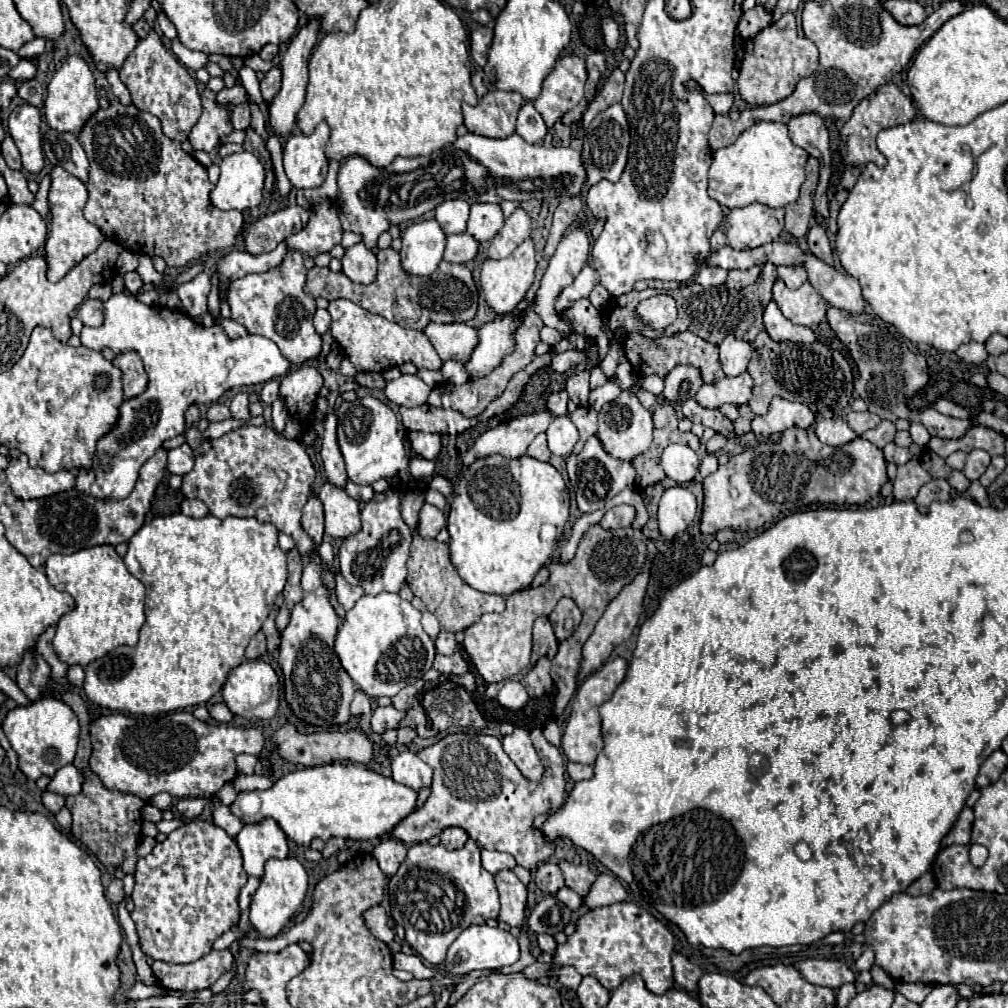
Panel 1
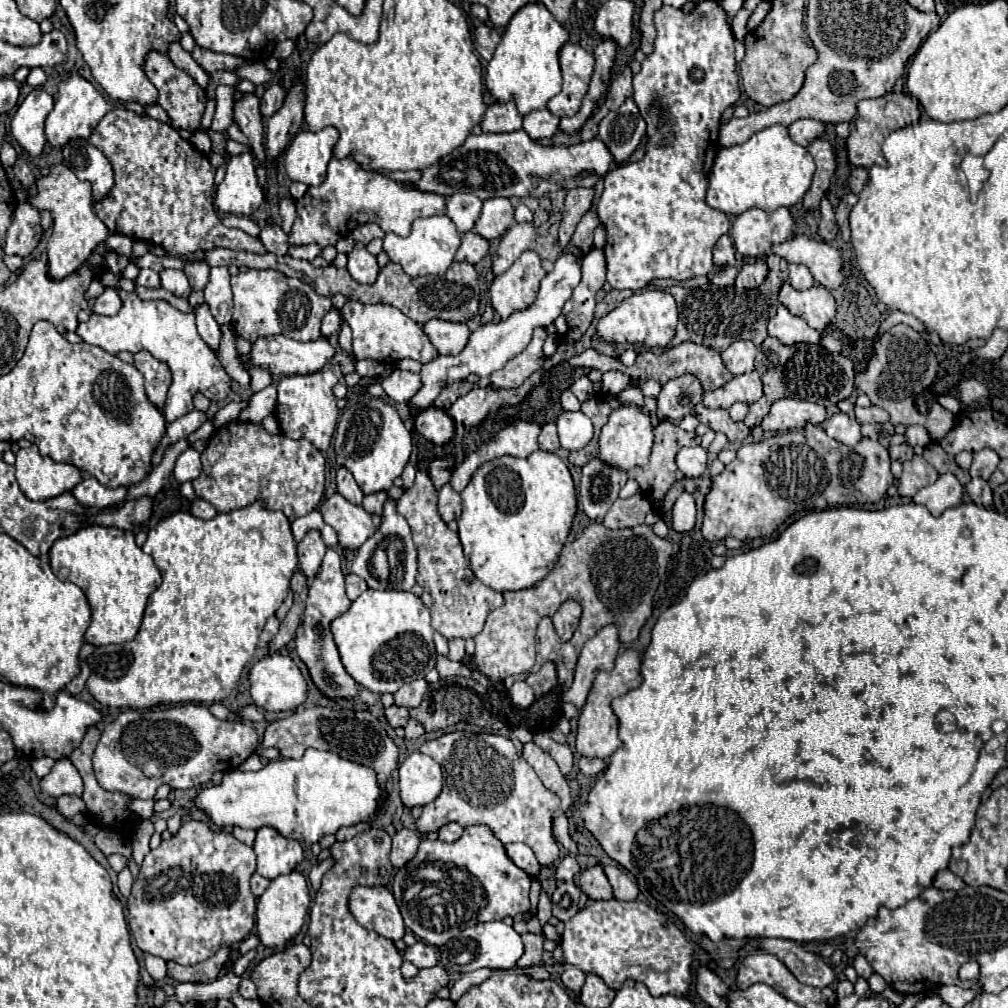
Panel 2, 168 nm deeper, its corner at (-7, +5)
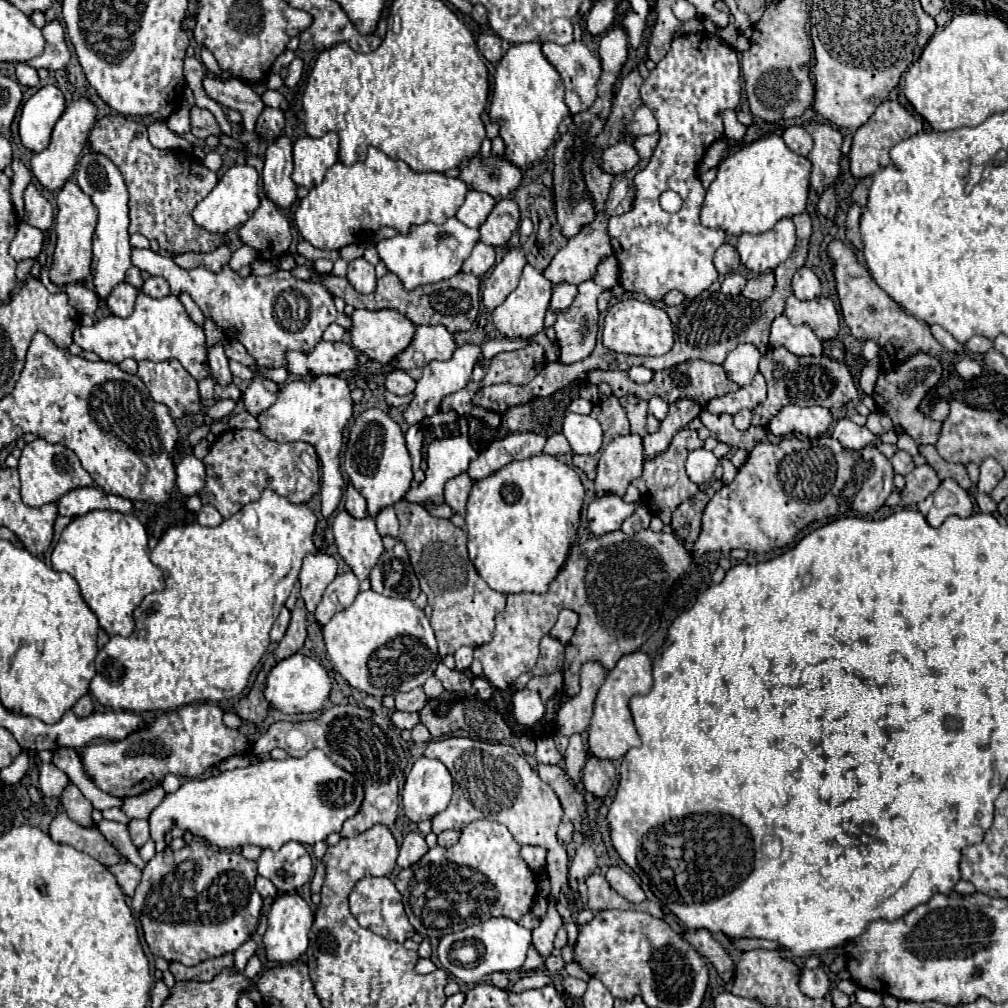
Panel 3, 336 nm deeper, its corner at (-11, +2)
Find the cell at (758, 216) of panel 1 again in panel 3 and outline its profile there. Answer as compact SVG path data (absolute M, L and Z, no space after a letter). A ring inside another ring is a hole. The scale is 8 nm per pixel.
M790 218L780 220L770 232L764 234L742 234L738 238L738 254L742 264L752 272L770 272L784 258L788 258L796 244L794 222Z

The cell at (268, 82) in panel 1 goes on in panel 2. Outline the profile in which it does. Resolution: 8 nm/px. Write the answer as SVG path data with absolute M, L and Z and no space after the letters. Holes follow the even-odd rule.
M270 83L262 95L262 105L260 105L262 117L270 117L274 111L278 111L282 107L284 97L286 97L284 87L280 83Z

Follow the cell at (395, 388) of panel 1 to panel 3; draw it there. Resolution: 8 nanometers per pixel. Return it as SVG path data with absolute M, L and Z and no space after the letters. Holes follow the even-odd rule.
M392 370L386 378L386 388L396 396L408 396L414 392L416 382L404 370Z

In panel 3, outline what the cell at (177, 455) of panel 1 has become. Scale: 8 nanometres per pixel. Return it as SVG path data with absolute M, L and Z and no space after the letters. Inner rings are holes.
M186 456L178 462L176 466L176 486L184 496L194 496L200 494L200 490L204 488L204 464L202 460L198 460L196 456Z

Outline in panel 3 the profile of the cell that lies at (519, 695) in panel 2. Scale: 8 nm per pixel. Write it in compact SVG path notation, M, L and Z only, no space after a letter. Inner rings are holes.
M528 688L518 690L514 694L512 706L514 706L514 718L522 726L532 726L544 716L544 704L540 696Z

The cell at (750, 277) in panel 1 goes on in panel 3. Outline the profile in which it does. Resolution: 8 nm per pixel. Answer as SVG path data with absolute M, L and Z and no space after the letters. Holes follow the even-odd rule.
M766 272L766 274L758 276L758 278L748 280L742 294L746 298L750 298L750 300L766 300L766 298L772 296L772 290L774 290L774 274Z

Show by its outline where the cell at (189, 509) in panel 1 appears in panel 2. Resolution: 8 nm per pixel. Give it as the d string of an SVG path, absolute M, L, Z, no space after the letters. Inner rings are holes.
M196 497L196 499L192 501L192 509L190 509L190 513L192 513L194 517L200 517L200 519L212 519L212 517L216 515L216 509L214 509L208 501Z

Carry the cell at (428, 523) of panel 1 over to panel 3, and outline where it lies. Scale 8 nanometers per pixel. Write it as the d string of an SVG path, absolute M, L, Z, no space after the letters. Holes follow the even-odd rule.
M468 472L458 474L456 478L448 480L444 496L446 496L446 504L450 504L456 514L464 516L464 512L466 512L466 500L468 500L472 484L474 484L474 480L468 476Z

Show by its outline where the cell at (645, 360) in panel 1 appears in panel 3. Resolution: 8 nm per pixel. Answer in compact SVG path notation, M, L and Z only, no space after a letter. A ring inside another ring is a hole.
M688 360L688 362L682 362L678 366L672 366L672 368L666 368L666 370L660 370L654 374L652 382L648 384L636 384L628 378L628 372L622 370L608 370L608 372L602 372L602 370L594 370L590 372L588 380L592 384L610 384L612 388L612 394L614 396L626 396L626 394L632 394L632 396L638 396L642 400L650 400L652 396L660 396L662 400L666 400L668 404L680 400L680 398L690 398L694 402L698 402L700 406L706 406L712 398L716 396L724 396L724 394L730 394L730 392L736 392L740 386L736 382L732 382L724 368L720 364L710 364L710 362L704 362L704 360Z

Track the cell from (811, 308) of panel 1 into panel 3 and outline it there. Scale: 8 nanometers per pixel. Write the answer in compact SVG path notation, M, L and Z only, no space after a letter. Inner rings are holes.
M794 294L786 300L784 314L792 324L808 324L820 340L836 338L840 330L840 318L830 298L818 296L814 300L798 300Z

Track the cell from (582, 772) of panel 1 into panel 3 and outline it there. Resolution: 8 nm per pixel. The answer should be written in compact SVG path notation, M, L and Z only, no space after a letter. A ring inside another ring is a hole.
M594 756L588 758L582 770L582 784L586 792L590 792L596 798L604 798L612 788L614 780L616 780L616 768L610 760L600 760Z

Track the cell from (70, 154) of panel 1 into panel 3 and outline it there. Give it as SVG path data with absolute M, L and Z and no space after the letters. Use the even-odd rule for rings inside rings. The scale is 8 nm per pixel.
M88 152L80 158L76 168L76 182L84 194L90 196L98 210L98 226L94 232L94 258L92 258L92 284L100 300L106 300L112 290L124 282L130 262L130 234L128 234L128 190L120 170L102 154Z

